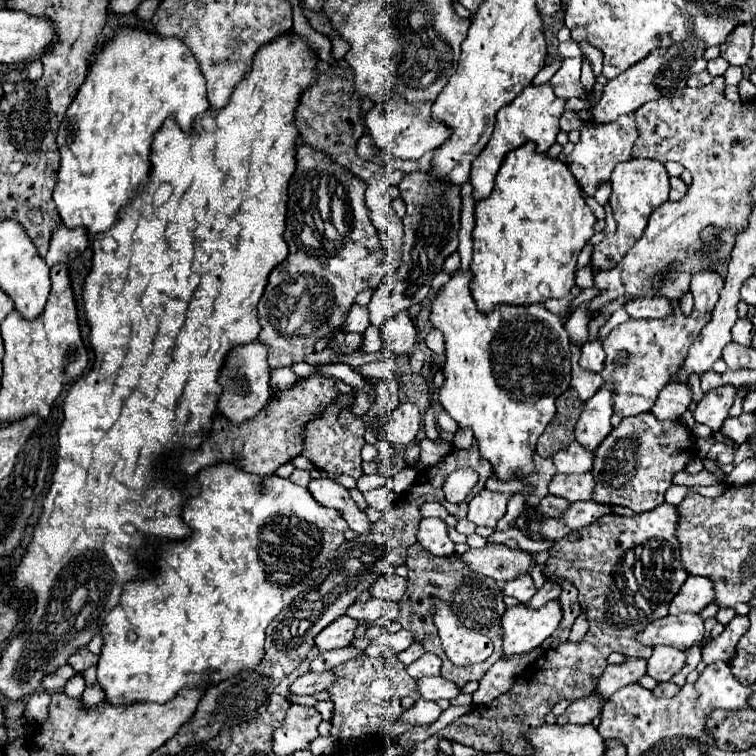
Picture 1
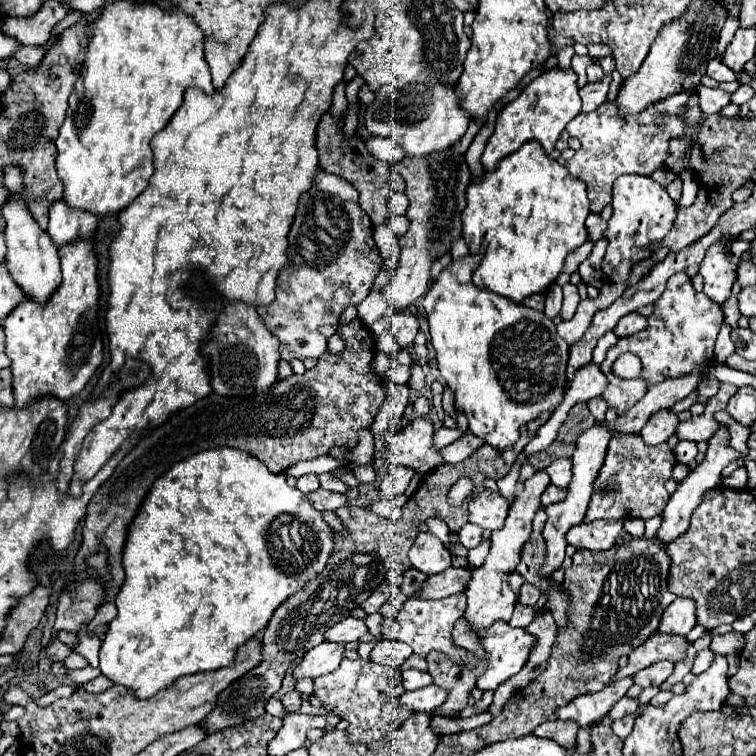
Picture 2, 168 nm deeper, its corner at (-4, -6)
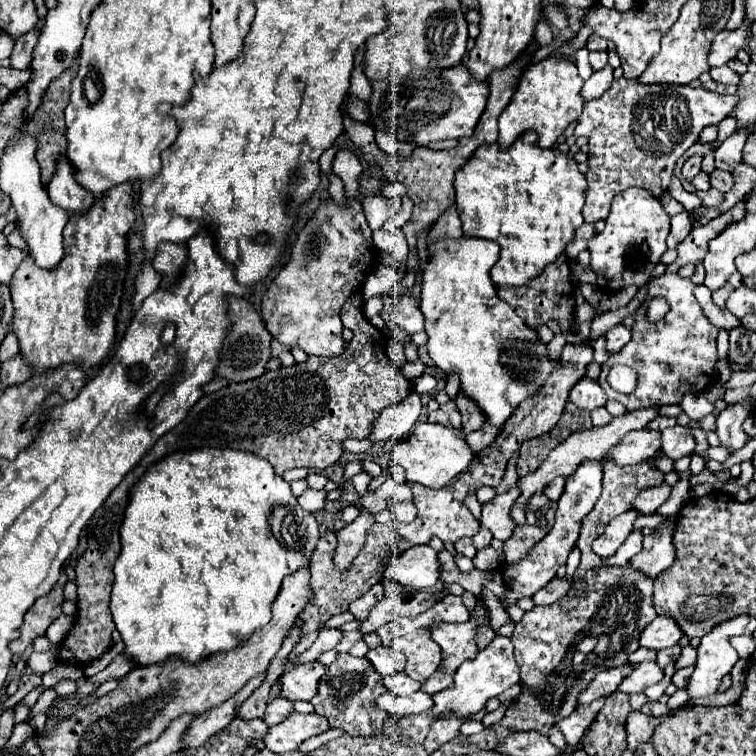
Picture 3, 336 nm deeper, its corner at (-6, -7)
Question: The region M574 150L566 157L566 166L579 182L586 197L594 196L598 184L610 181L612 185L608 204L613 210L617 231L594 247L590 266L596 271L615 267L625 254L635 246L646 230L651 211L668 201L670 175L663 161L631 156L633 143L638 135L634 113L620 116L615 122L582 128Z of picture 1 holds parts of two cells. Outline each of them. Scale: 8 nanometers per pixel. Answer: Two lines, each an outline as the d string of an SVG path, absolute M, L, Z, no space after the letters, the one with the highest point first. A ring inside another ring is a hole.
M631 113L631 115L620 116L615 122L582 128L580 133L580 139L575 143L574 150L566 157L566 166L579 182L584 195L592 197L597 191L598 184L610 181L615 166L632 157L633 143L638 135L637 121L634 113Z
M631 157L615 166L610 176L612 191L608 204L613 210L617 231L594 247L590 266L596 271L615 267L641 239L641 235L646 230L651 211L668 201L670 175L667 172L663 161L647 158Z

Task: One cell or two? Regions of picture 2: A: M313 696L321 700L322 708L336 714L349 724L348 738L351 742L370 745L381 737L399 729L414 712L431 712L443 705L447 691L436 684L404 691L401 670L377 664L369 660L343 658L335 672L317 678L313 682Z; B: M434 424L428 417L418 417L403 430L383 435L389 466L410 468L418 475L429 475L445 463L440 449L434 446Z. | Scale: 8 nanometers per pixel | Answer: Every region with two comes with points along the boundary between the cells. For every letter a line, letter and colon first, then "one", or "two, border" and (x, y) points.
A: two, border (404, 691), (397, 700), (413, 712)
B: one

